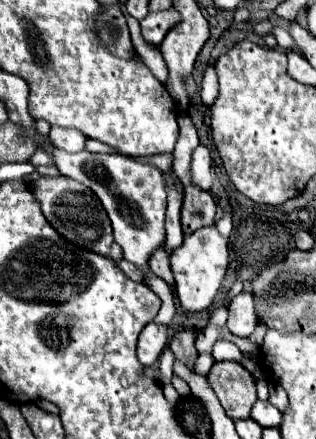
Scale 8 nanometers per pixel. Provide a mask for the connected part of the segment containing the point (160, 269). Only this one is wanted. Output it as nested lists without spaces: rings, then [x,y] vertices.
[[[159,248],[159,250],[151,256],[149,266],[151,266],[151,270],[153,270],[159,278],[163,278],[169,286],[175,284],[173,274],[171,274],[171,268],[169,268],[169,256],[167,256],[167,252],[163,252],[163,248]]]

